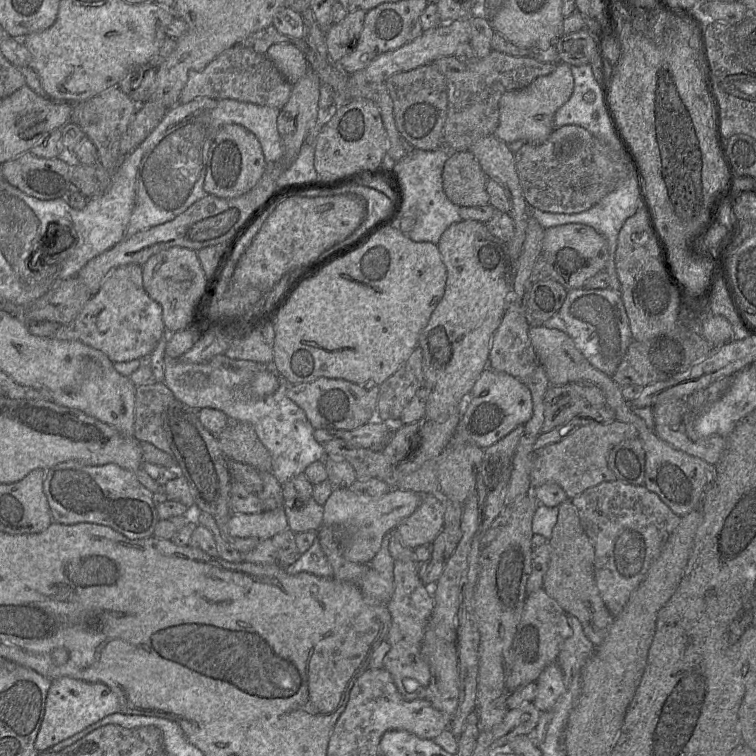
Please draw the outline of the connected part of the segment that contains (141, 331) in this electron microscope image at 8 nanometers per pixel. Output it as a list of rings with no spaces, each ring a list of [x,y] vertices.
[[[137,264],[114,269],[84,305],[72,327],[77,340],[103,352],[113,363],[147,358],[166,334],[162,308],[146,292],[142,266]]]

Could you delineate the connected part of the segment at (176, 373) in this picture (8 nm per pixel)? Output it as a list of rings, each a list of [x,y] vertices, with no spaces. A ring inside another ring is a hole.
[[[225,354],[217,355],[205,363],[188,363],[181,359],[167,358],[165,355],[164,383],[173,395],[191,408],[213,408],[224,412],[232,422],[244,422],[253,426],[258,438],[272,458],[271,472],[283,485],[295,476],[303,474],[315,461],[326,457],[323,445],[314,438],[314,428],[305,412],[286,396],[288,383],[280,378],[278,390],[267,397],[250,395],[253,377],[271,365],[251,360],[237,360]]]

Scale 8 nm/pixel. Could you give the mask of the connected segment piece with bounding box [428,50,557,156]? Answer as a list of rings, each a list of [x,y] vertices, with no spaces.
[[[495,50],[471,65],[463,64],[455,56],[437,59],[428,65],[436,67],[447,81],[448,115],[440,150],[446,148],[449,156],[469,151],[475,141],[494,134],[499,124],[499,101],[504,93],[524,89],[536,78],[551,74],[557,67],[555,63],[542,63],[532,57],[515,57]]]

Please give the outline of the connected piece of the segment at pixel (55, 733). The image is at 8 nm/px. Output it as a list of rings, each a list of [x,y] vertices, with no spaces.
[[[70,677],[53,680],[48,690],[44,717],[38,731],[35,748],[39,753],[81,732],[107,715],[119,711],[116,694],[105,684],[86,682]]]

